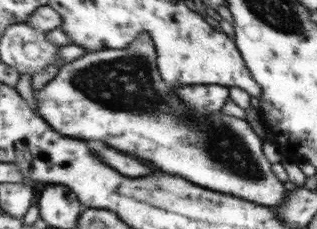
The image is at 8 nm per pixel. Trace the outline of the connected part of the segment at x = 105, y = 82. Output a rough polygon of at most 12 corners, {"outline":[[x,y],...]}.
{"outline":[[147,32],[35,91],[104,141],[274,209],[290,190],[247,119],[189,109]]}

